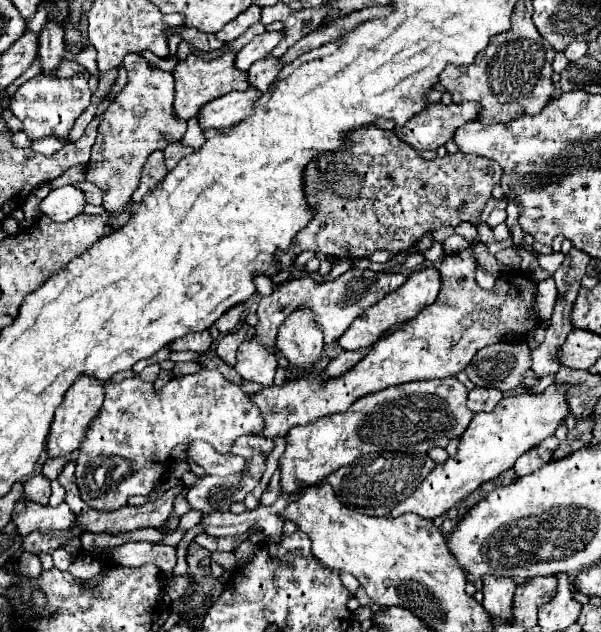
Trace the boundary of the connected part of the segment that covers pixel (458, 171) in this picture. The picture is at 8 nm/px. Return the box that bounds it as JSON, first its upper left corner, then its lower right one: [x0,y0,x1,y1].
[278,126,502,270]

